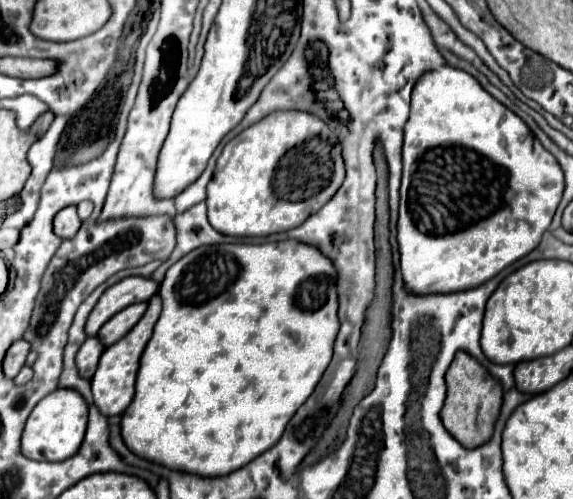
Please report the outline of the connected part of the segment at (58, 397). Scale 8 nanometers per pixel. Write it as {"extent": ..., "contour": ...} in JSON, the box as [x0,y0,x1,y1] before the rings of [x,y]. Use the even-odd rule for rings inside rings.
{"extent":[22,389,88,461],"contour":[[[56,389],[46,395],[30,413],[22,433],[22,455],[34,461],[64,461],[78,451],[84,439],[86,423],[88,407],[82,395],[74,389]]]}

